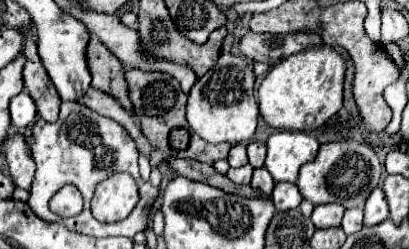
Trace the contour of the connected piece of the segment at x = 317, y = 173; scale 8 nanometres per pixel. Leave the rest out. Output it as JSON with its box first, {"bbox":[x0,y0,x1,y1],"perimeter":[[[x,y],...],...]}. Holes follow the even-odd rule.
{"bbox":[297,140,381,208],"perimeter":[[[345,140],[345,142],[329,142],[319,148],[319,154],[315,156],[313,162],[307,166],[301,166],[299,178],[297,178],[297,188],[301,196],[309,202],[317,204],[329,204],[337,202],[345,208],[357,208],[363,206],[371,190],[379,184],[381,180],[381,164],[373,148]],[[337,192],[337,194],[333,194]]]}

